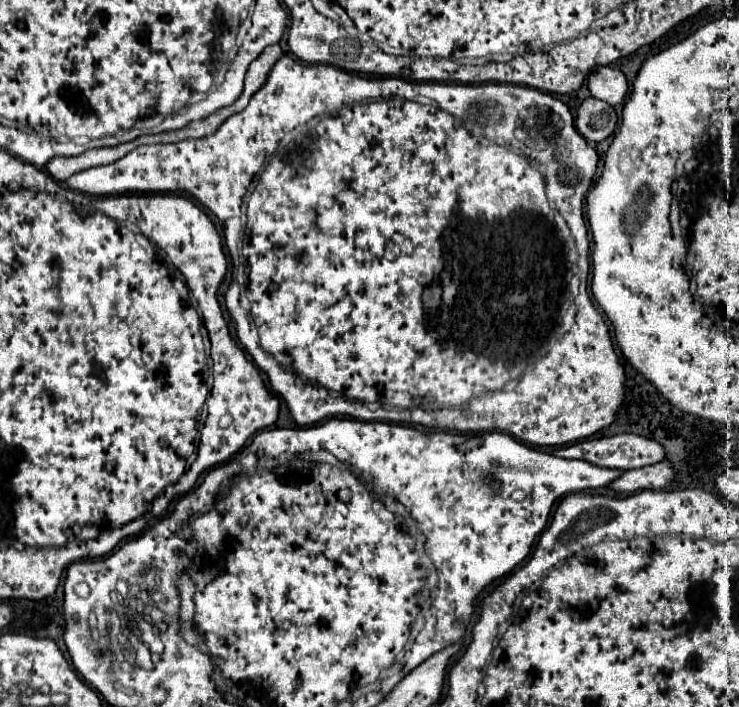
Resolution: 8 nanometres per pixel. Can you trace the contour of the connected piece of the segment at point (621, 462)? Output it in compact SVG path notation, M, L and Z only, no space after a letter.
M617 434L617 436L583 440L583 442L567 446L567 448L559 448L559 450L555 450L555 454L561 456L561 458L587 460L587 462L591 462L595 466L603 466L603 468L633 470L633 468L643 468L643 466L661 462L665 458L665 448L659 442L655 442L653 438L645 438L645 436L639 436L639 434Z

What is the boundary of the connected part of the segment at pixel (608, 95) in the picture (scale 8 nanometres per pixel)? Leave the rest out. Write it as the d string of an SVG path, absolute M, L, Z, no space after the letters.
M599 66L589 74L589 90L591 96L601 98L611 106L617 106L625 100L629 86L625 74L619 68Z

